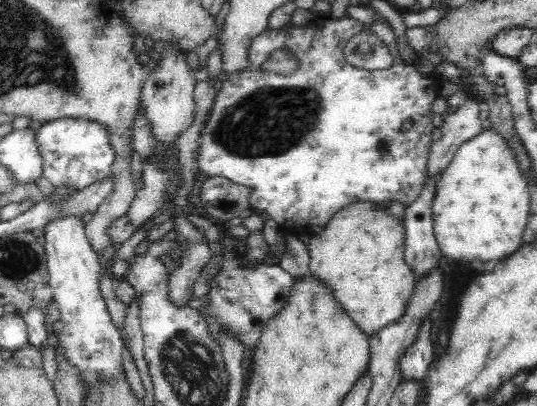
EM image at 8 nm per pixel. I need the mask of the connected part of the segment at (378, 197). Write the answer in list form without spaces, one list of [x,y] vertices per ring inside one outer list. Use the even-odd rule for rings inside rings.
[[[348,17],[341,20],[326,19],[323,27],[320,29],[318,25],[312,23],[301,26],[288,23],[279,29],[268,28],[265,31],[261,31],[261,34],[257,35],[256,39],[253,39],[253,42],[249,45],[249,51],[247,51],[249,52],[249,57],[247,57],[249,58],[248,69],[237,76],[230,76],[227,82],[217,86],[211,113],[200,132],[199,145],[196,151],[198,173],[203,173],[207,178],[225,177],[233,181],[233,183],[245,186],[250,191],[249,203],[251,209],[265,211],[272,220],[278,223],[283,231],[296,234],[317,231],[327,225],[343,207],[347,207],[351,203],[366,202],[372,203],[376,207],[385,208],[391,205],[391,201],[398,201],[405,206],[413,203],[420,196],[419,192],[427,179],[427,161],[433,143],[431,141],[431,131],[433,131],[434,126],[438,123],[435,115],[431,112],[431,103],[440,95],[438,87],[442,82],[439,80],[438,74],[435,76],[423,75],[415,68],[415,63],[405,64],[397,50],[393,28],[386,19],[383,22],[373,22],[369,28],[392,55],[393,63],[391,67],[376,69],[376,71],[353,68],[345,59],[344,47],[351,37],[355,37],[359,31],[363,31],[363,27],[364,25],[361,22]],[[275,49],[288,49],[298,59],[297,71],[295,73],[291,73],[291,75],[274,75],[271,73],[269,75],[261,72],[261,69],[259,69],[260,65],[267,60],[267,57]],[[405,121],[410,121],[410,126],[403,132],[401,129],[403,129]]]

